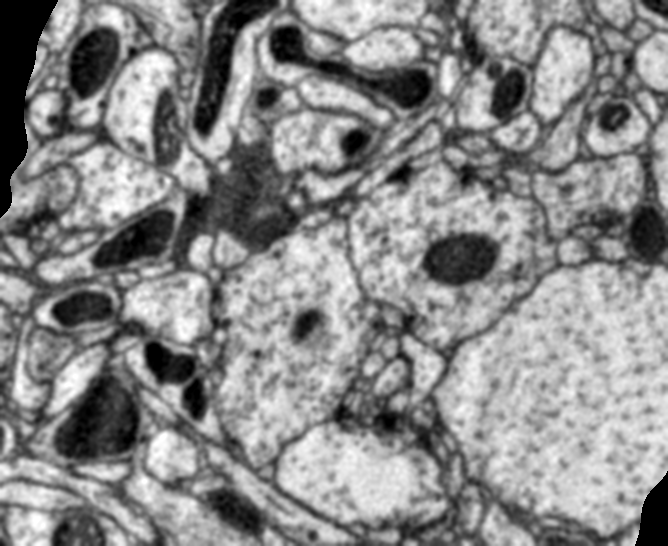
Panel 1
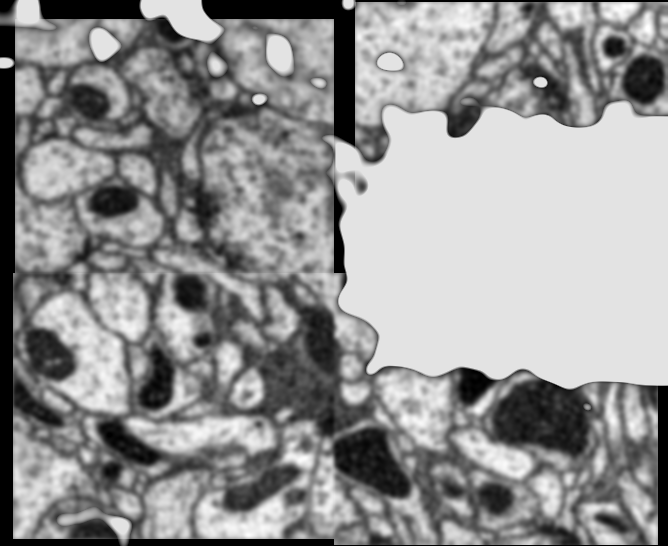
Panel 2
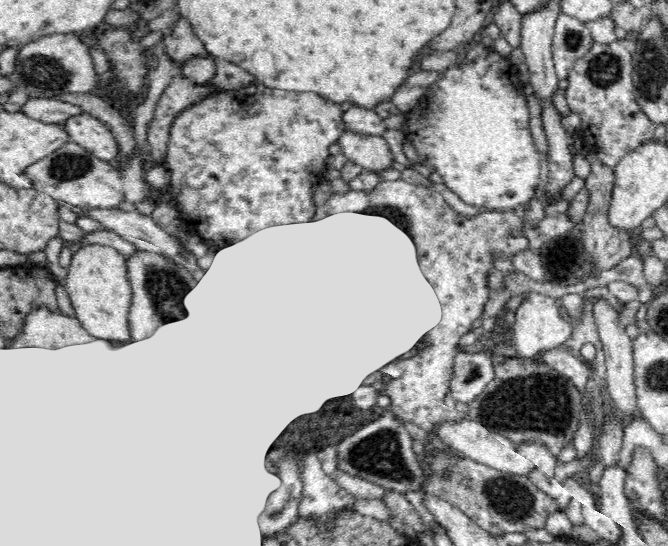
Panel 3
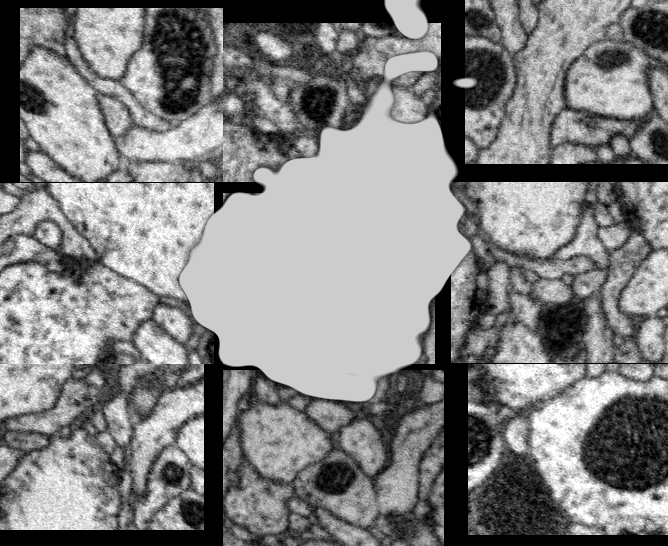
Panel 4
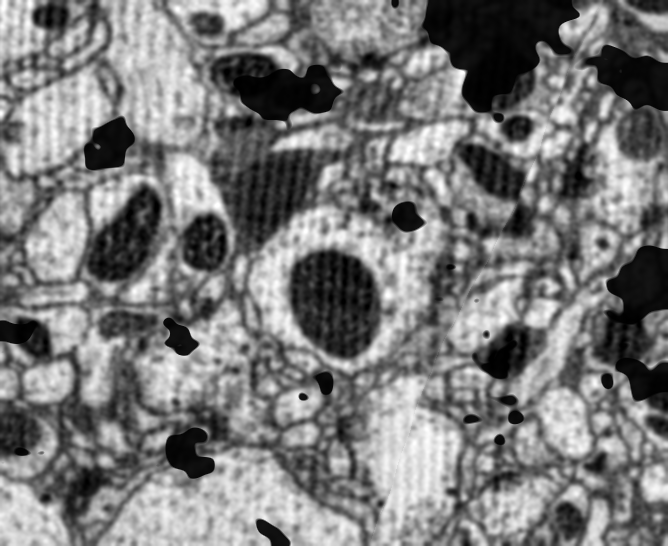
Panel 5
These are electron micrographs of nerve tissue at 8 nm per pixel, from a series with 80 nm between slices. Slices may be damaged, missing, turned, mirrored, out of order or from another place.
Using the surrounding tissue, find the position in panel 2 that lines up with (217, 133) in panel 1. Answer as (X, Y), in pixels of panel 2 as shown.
(263, 437)

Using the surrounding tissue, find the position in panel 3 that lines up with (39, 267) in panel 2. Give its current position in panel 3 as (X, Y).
(24, 247)

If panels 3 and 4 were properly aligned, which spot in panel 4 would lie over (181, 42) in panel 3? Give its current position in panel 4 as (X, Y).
(44, 199)

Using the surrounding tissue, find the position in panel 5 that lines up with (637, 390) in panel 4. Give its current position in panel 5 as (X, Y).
(324, 344)

